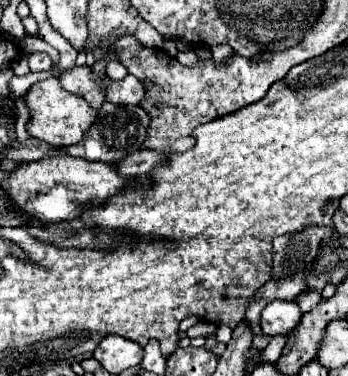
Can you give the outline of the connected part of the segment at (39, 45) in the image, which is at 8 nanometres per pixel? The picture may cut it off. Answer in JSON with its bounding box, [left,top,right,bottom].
[19,35,59,64]

